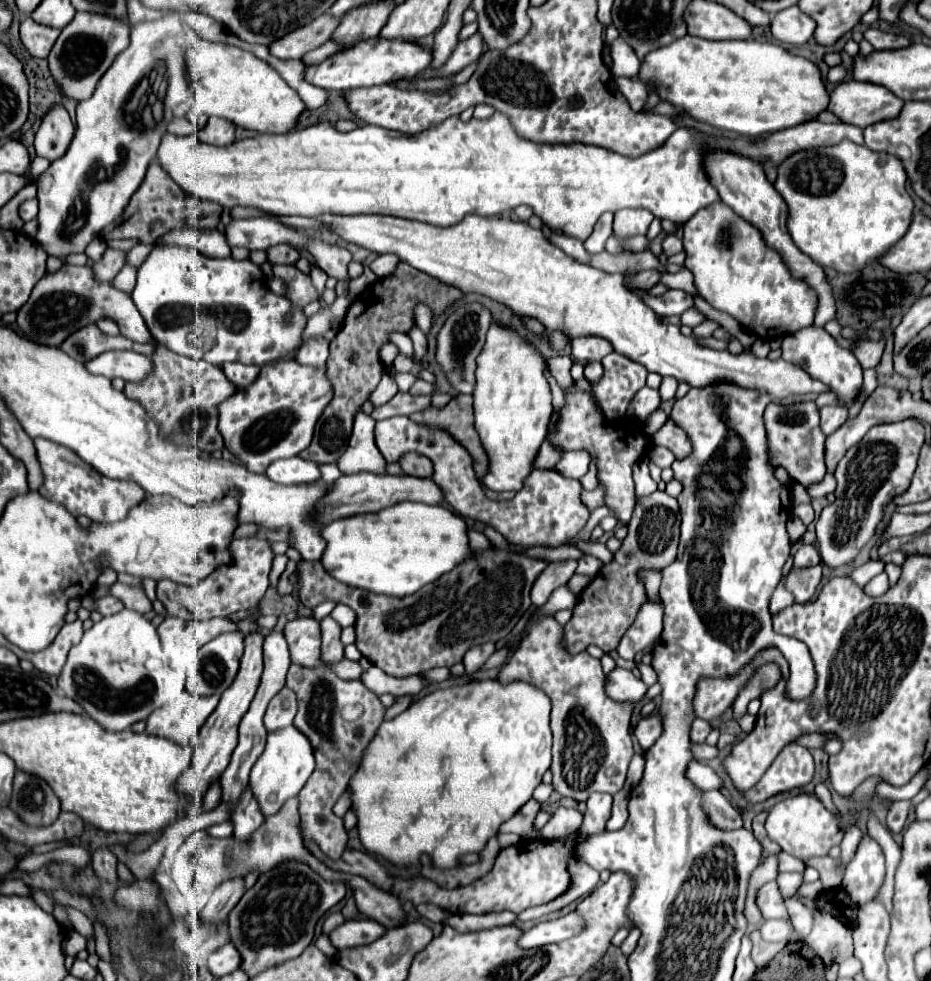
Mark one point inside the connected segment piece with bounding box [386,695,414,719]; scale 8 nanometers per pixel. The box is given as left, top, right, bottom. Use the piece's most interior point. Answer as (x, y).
(401, 703)

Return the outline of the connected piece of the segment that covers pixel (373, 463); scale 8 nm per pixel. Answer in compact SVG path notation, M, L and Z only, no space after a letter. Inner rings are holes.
M358 409L354 417L354 431L348 449L338 461L342 473L346 475L360 473L360 471L384 473L386 461L374 443L374 425L376 421L370 415L366 415L362 409Z

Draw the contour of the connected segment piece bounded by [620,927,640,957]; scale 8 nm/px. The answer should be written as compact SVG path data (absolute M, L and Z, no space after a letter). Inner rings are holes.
M634 927L634 929L630 929L630 933L628 933L628 937L624 939L624 943L622 943L622 953L628 957L634 949L636 949L636 945L638 945L638 939L640 939L640 931Z

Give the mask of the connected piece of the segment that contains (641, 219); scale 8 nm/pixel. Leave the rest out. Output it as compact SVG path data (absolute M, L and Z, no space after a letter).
M620 209L614 215L614 237L622 243L626 237L646 235L654 215L644 209Z

